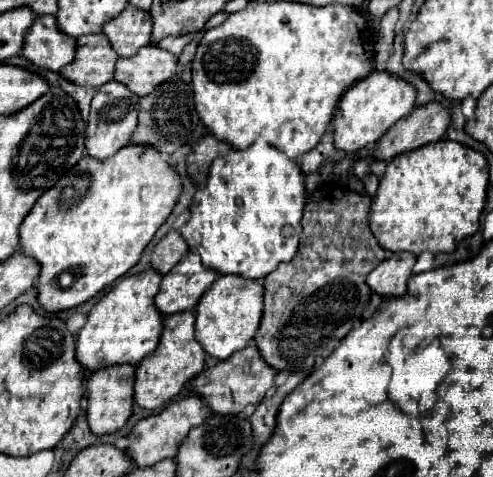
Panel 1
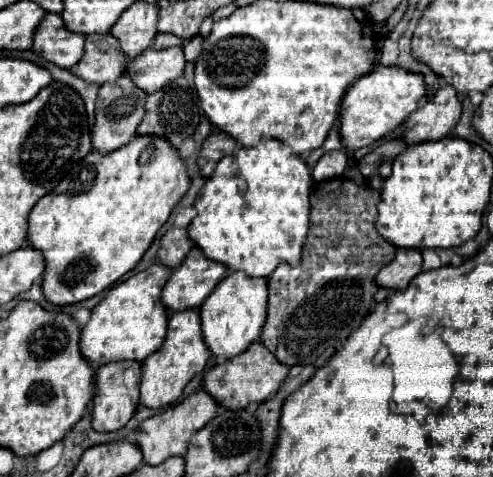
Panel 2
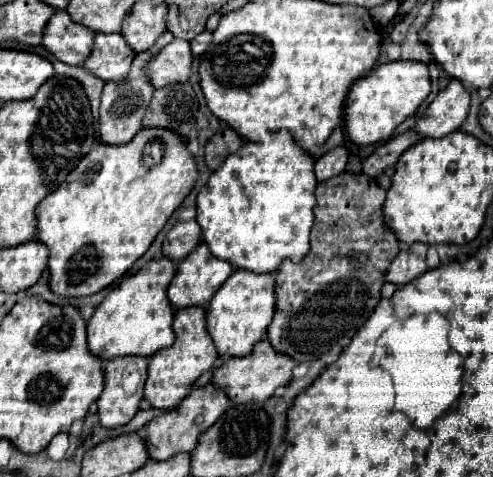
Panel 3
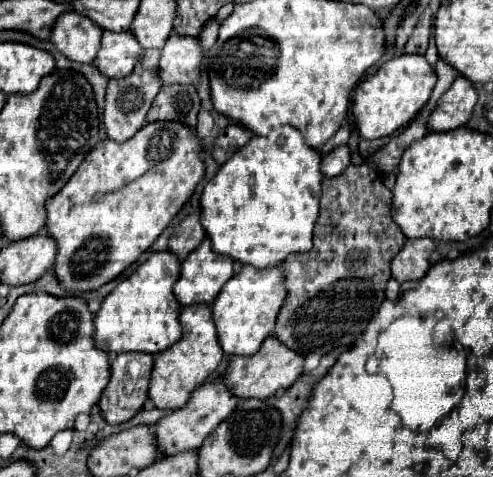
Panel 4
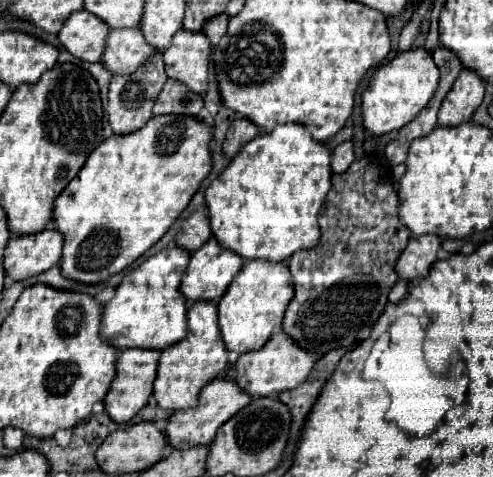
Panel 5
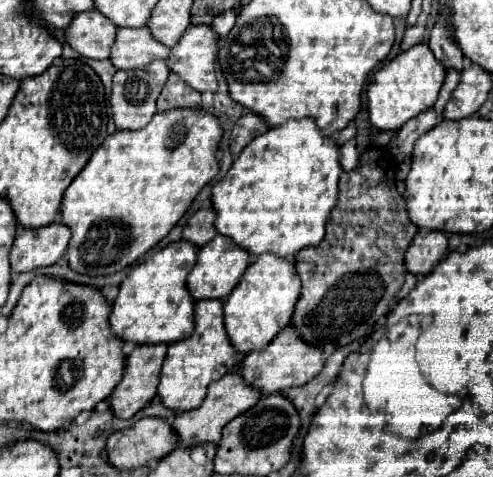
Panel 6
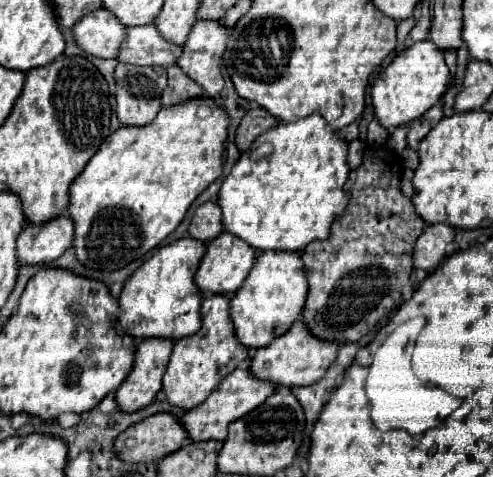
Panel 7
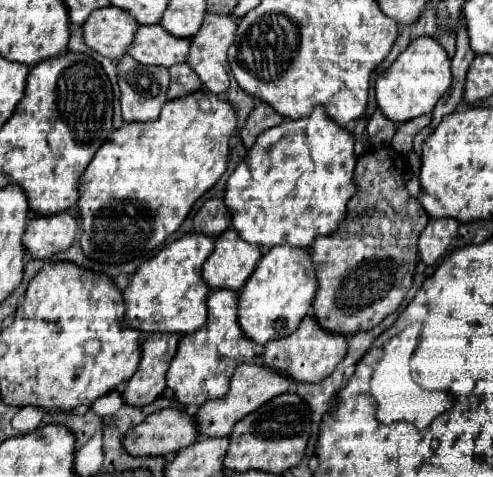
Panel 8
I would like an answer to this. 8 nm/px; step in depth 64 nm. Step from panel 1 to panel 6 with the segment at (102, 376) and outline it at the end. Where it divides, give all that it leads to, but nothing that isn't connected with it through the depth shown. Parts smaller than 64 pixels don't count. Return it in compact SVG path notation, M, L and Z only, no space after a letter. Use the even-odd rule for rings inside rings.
M138 344L132 352L126 356L126 370L122 382L112 392L112 410L120 418L132 418L138 410L142 410L154 396L162 372L162 364L166 360L168 344Z

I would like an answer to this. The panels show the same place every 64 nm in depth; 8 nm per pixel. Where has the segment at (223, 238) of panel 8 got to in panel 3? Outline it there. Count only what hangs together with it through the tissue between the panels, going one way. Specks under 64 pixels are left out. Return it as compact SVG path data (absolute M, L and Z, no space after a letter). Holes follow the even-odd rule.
M202 242L178 264L178 272L168 288L168 298L176 308L206 308L208 300L216 294L216 288L220 288L230 274L232 266L228 260L216 260Z

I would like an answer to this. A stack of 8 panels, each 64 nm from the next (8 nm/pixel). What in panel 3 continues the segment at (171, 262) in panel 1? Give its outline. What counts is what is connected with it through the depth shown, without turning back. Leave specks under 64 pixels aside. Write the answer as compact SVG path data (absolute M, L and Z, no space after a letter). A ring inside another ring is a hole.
M196 220L178 222L164 240L164 256L172 260L184 260L200 244L200 226Z

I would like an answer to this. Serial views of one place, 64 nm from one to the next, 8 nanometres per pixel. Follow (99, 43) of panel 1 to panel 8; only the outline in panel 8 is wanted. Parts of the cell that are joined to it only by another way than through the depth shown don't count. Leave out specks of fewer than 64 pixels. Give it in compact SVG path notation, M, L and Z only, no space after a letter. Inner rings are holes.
M160 24L142 26L136 32L134 44L128 50L142 64L158 64L158 66L174 66L188 60L192 38L176 38L168 34Z

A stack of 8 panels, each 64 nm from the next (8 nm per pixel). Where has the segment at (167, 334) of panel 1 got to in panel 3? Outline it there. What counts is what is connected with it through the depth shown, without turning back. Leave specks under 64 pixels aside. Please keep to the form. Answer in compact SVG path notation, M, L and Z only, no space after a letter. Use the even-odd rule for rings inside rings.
M190 306L190 308L178 310L176 320L174 320L174 328L176 328L176 342L152 356L150 366L148 366L148 380L144 386L144 398L154 408L160 408L160 410L172 410L172 408L180 406L180 402L192 390L192 384L204 372L212 370L218 360L218 352L214 348L214 342L212 342L208 328L206 328L204 308Z

